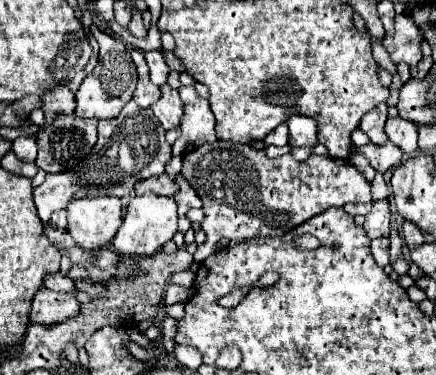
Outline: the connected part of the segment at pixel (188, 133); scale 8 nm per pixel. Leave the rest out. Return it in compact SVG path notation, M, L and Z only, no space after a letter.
M181 86L179 94L185 104L185 116L181 118L181 138L173 144L173 156L189 154L201 144L213 144L217 140L215 116L209 102L201 98L193 86Z

